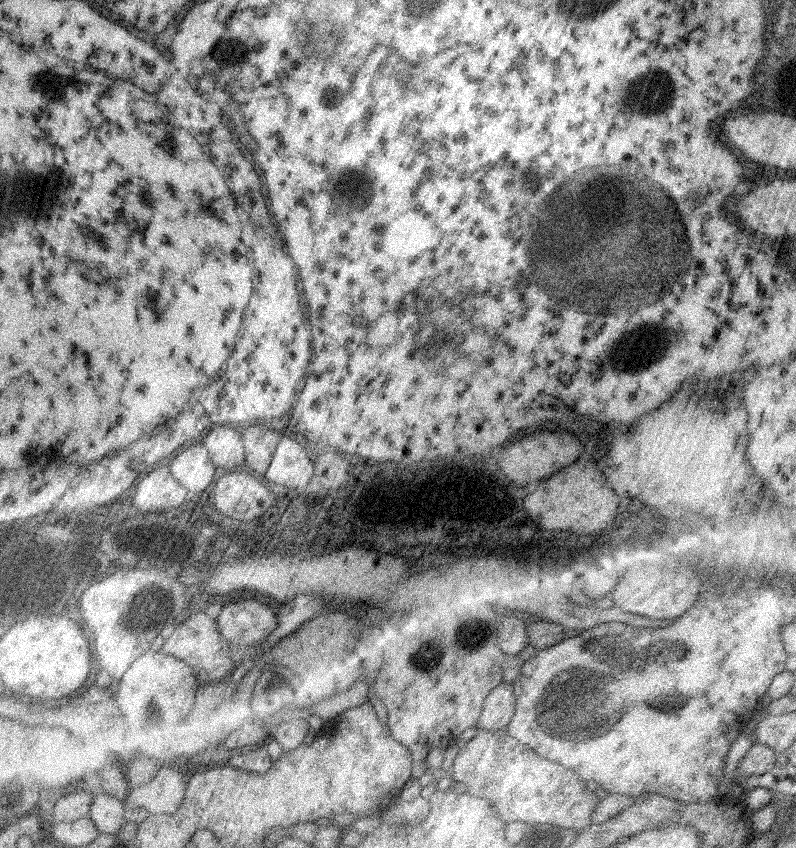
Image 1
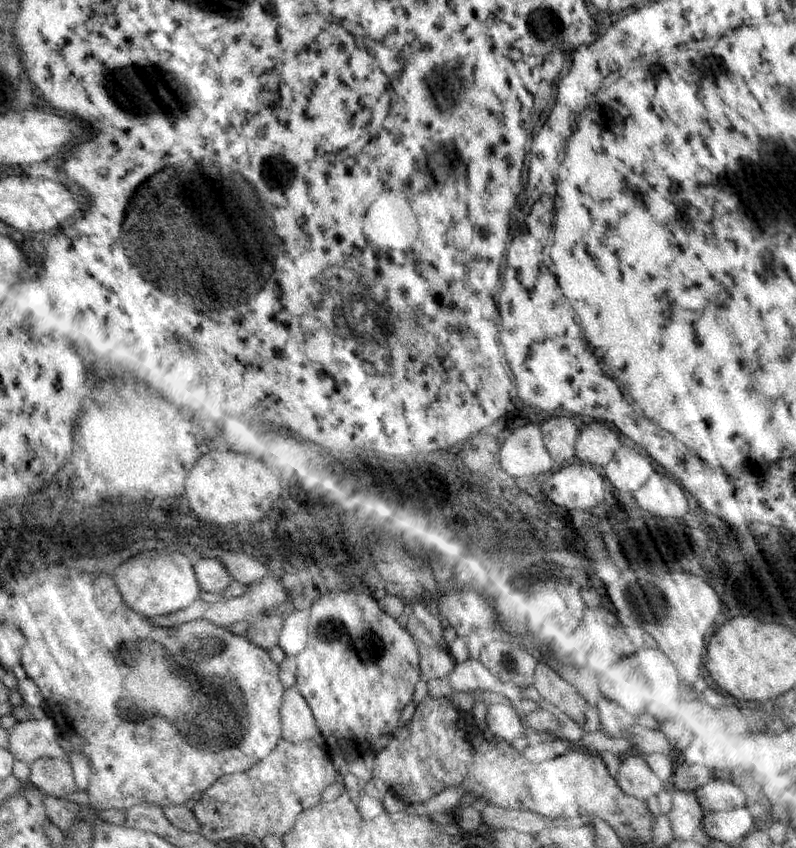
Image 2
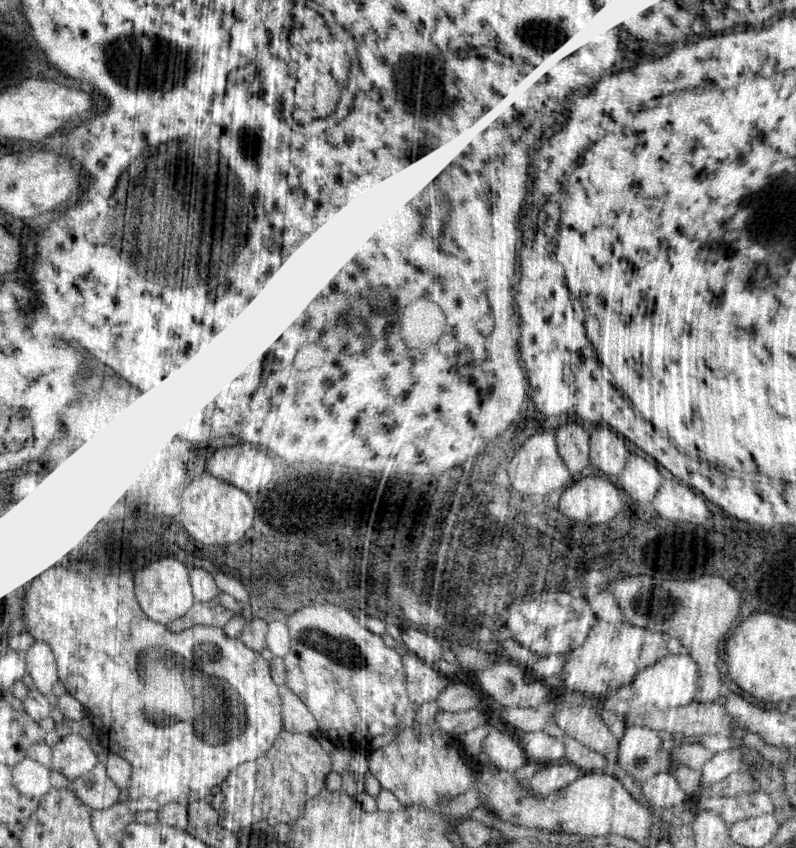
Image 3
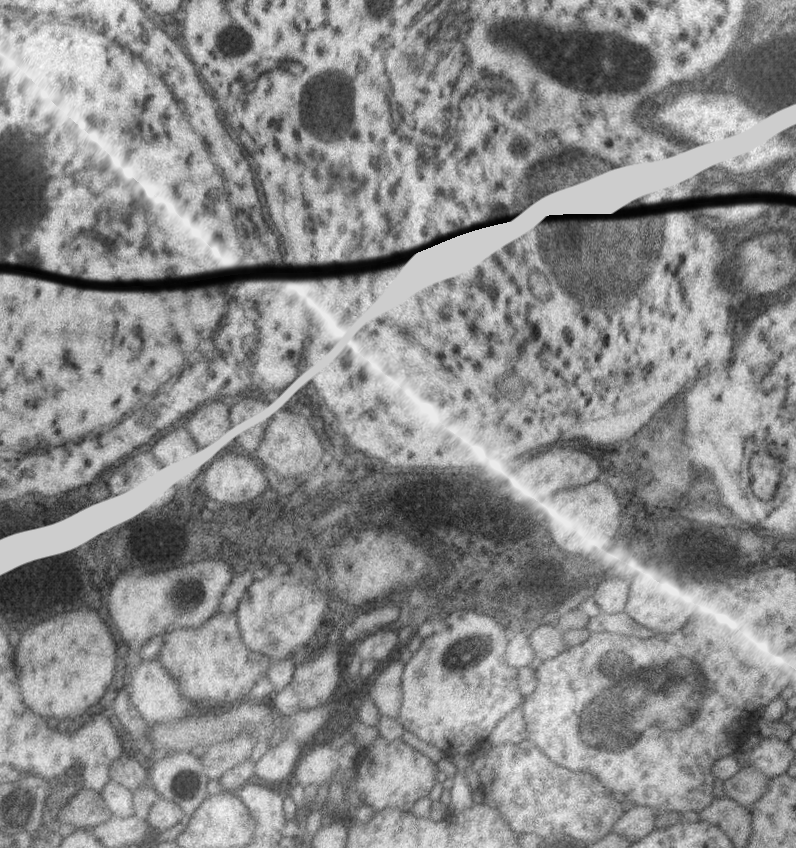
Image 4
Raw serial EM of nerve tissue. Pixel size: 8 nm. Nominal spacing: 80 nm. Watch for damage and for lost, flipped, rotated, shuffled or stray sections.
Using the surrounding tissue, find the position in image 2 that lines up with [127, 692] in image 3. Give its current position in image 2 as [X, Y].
[98, 684]

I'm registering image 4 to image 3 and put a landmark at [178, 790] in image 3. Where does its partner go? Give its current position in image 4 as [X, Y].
[661, 794]

